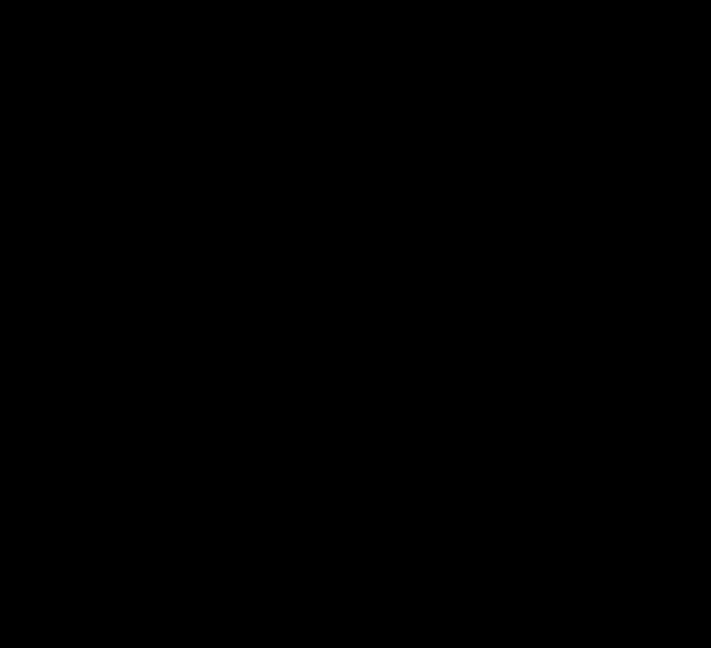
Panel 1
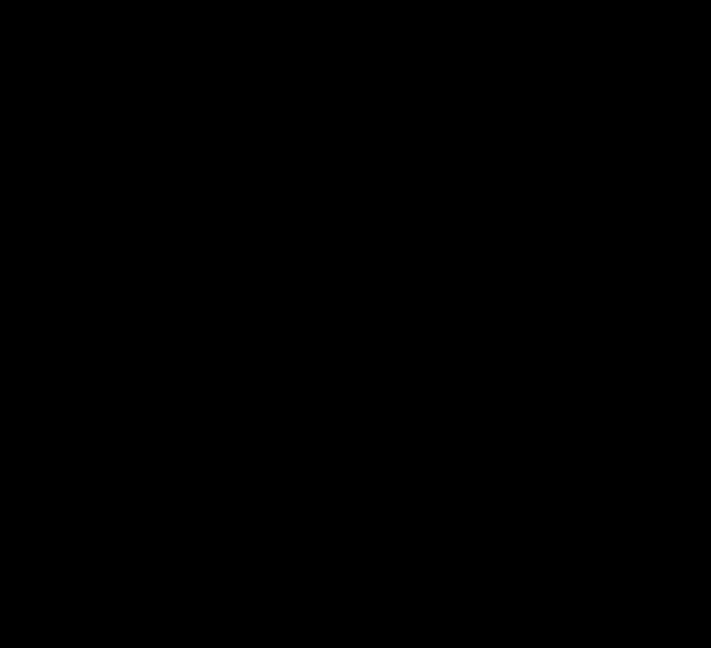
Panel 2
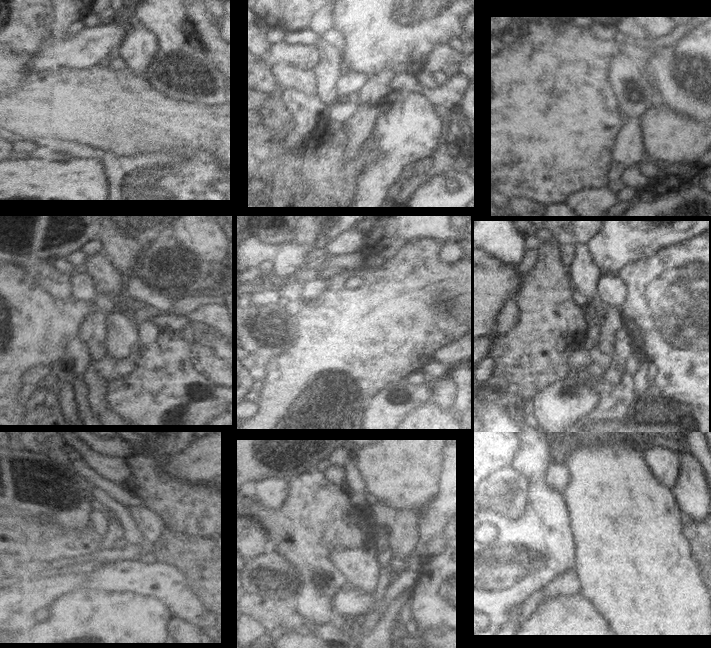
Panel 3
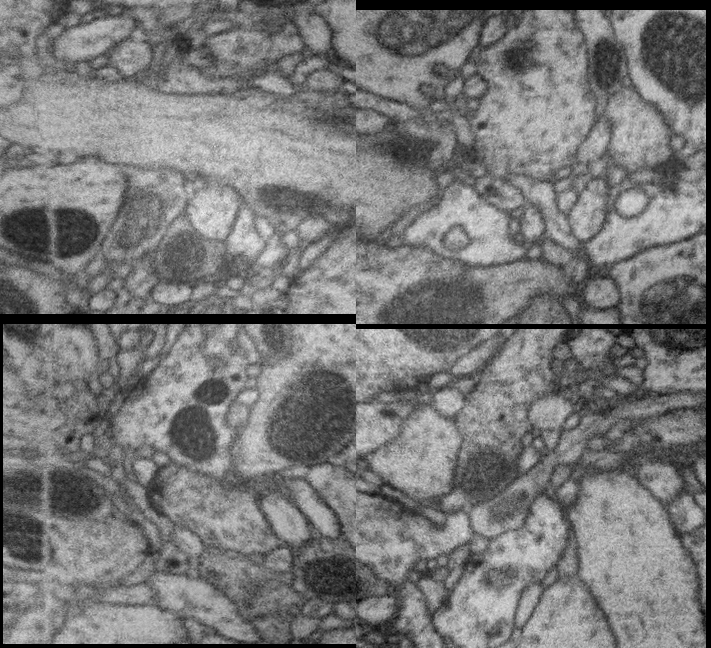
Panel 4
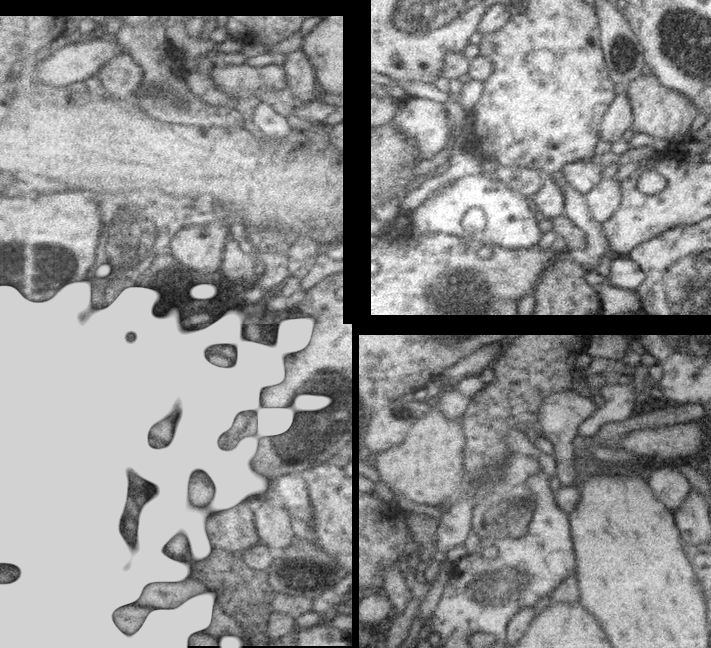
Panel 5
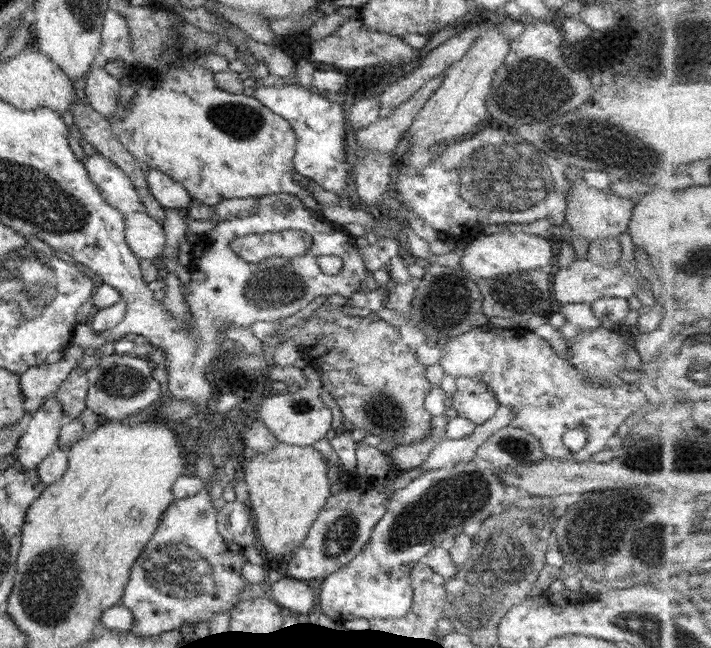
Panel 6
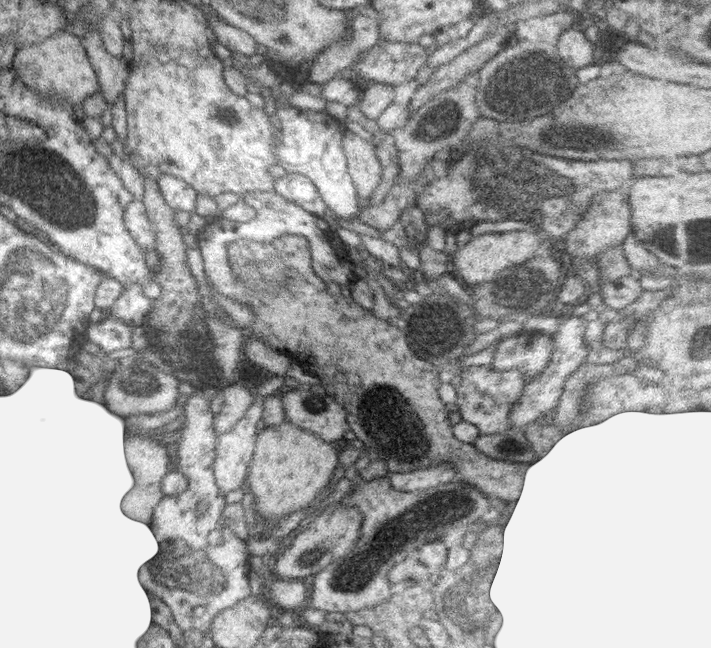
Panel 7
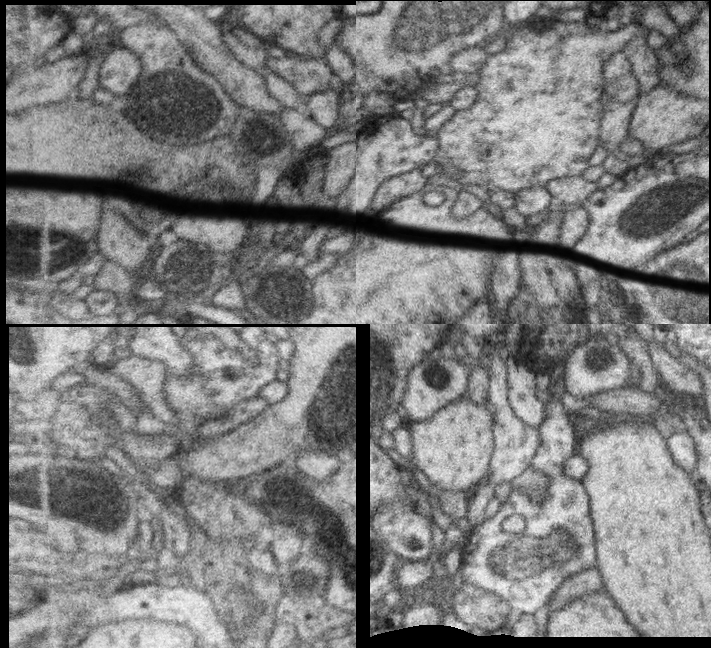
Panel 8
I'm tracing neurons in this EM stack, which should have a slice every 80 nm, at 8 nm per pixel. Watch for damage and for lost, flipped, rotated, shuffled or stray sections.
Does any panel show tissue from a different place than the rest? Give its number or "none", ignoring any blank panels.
none

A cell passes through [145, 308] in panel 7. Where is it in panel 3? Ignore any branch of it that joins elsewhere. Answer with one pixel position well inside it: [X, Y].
[586, 274]

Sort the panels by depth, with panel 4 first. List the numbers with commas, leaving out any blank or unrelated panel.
4, 5, 3, 8, 7, 6

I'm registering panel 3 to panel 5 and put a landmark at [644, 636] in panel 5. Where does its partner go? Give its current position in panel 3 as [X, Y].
[647, 622]

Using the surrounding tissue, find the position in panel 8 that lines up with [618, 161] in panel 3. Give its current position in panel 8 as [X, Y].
[597, 151]

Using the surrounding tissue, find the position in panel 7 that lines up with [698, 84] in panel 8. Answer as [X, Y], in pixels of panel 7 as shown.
[41, 35]

